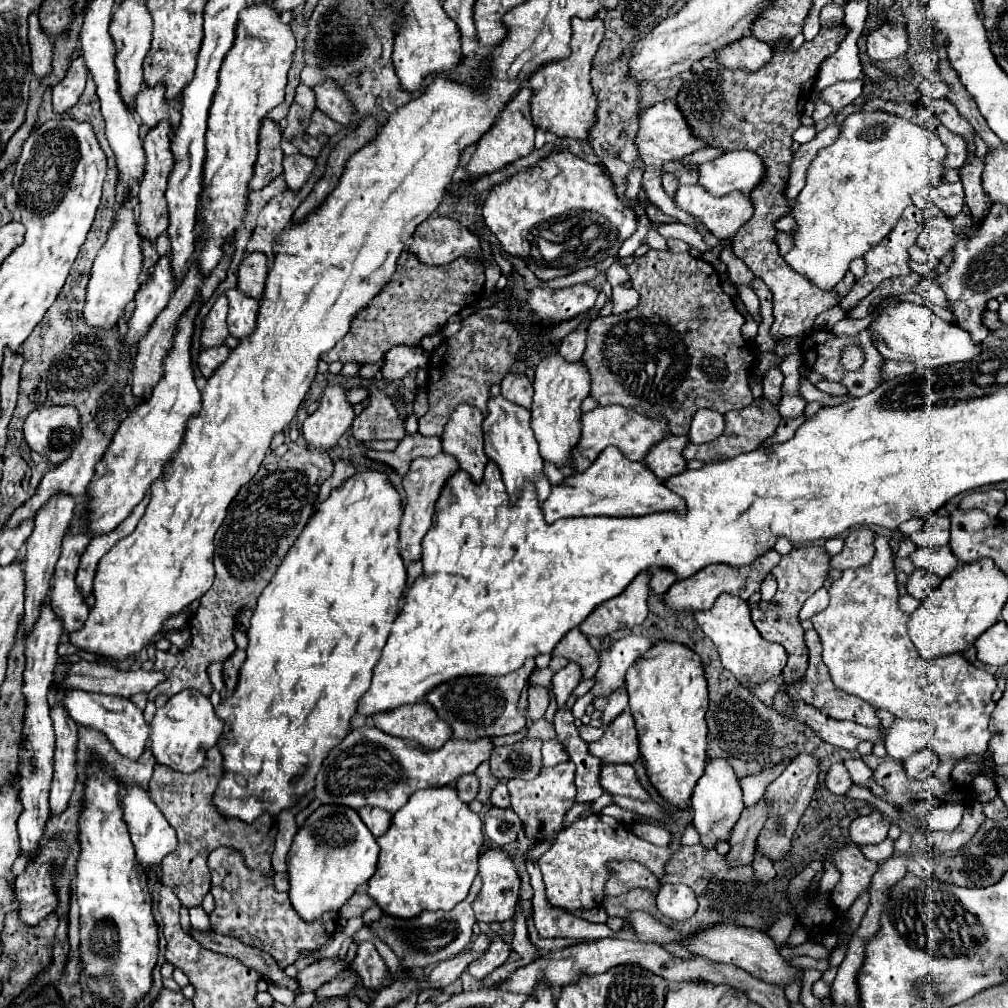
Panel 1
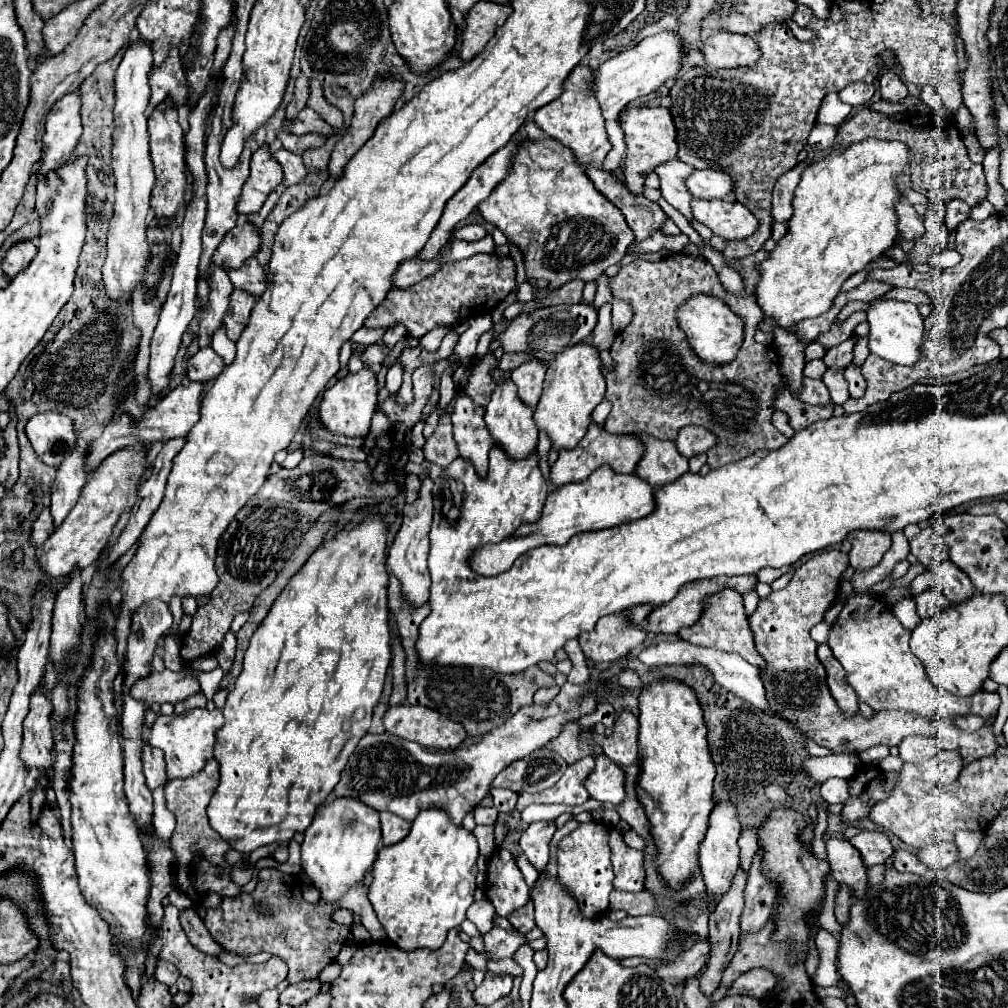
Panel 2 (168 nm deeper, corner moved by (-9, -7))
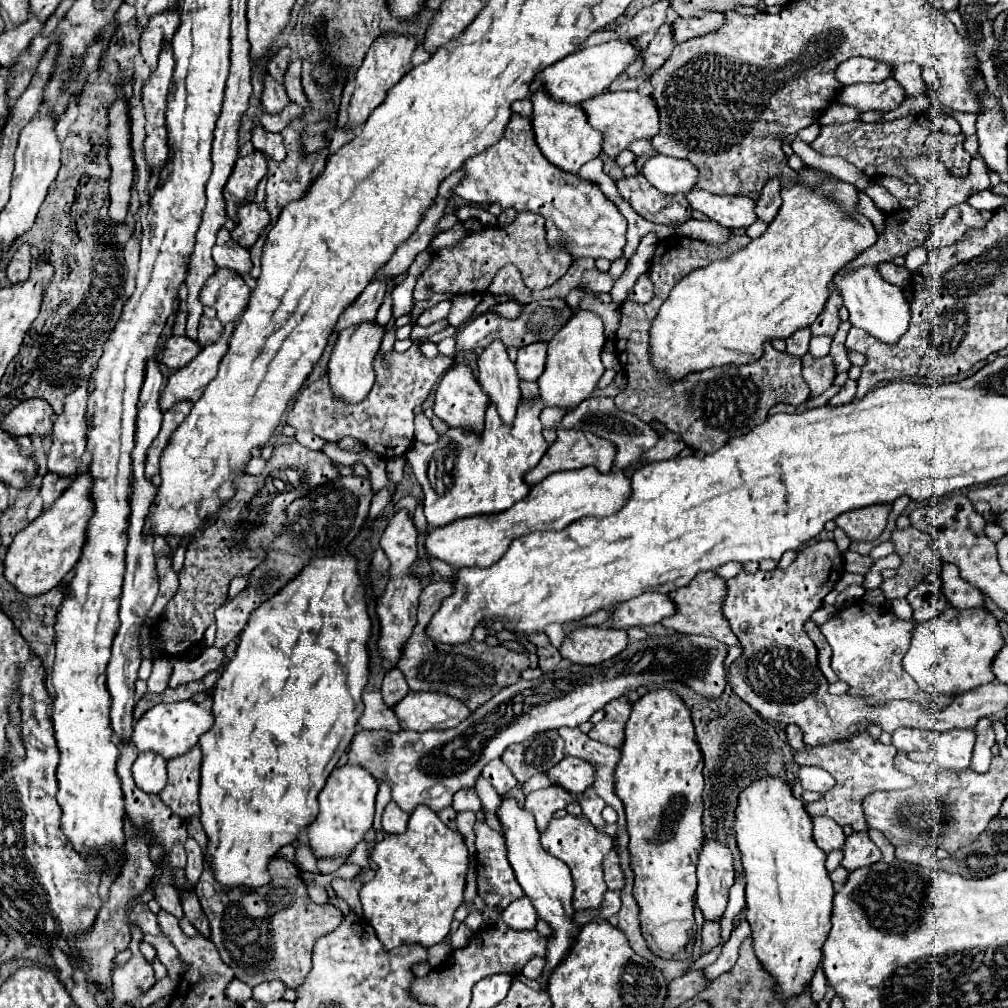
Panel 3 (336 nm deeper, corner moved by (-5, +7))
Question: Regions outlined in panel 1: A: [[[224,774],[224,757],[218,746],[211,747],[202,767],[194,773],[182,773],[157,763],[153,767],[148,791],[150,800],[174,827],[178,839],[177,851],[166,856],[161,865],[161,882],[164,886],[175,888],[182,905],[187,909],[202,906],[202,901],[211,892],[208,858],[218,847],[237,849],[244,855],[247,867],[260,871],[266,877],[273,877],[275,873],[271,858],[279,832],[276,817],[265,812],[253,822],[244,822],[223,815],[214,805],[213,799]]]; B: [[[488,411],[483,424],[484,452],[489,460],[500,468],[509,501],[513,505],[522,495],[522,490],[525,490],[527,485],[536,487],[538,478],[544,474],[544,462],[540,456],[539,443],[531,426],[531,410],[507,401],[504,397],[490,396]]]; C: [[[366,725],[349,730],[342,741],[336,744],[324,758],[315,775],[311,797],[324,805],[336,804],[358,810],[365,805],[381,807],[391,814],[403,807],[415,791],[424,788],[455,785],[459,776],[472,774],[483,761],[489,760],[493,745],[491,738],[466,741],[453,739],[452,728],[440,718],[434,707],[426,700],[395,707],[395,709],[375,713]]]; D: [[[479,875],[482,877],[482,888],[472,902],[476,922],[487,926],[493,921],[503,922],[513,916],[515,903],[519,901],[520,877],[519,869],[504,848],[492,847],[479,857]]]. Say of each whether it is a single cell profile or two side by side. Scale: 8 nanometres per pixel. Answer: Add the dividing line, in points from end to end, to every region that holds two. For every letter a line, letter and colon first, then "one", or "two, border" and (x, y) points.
A: one
B: one
C: two, border (369, 722), (388, 734), (414, 740), (427, 749), (438, 748), (451, 738)
D: one

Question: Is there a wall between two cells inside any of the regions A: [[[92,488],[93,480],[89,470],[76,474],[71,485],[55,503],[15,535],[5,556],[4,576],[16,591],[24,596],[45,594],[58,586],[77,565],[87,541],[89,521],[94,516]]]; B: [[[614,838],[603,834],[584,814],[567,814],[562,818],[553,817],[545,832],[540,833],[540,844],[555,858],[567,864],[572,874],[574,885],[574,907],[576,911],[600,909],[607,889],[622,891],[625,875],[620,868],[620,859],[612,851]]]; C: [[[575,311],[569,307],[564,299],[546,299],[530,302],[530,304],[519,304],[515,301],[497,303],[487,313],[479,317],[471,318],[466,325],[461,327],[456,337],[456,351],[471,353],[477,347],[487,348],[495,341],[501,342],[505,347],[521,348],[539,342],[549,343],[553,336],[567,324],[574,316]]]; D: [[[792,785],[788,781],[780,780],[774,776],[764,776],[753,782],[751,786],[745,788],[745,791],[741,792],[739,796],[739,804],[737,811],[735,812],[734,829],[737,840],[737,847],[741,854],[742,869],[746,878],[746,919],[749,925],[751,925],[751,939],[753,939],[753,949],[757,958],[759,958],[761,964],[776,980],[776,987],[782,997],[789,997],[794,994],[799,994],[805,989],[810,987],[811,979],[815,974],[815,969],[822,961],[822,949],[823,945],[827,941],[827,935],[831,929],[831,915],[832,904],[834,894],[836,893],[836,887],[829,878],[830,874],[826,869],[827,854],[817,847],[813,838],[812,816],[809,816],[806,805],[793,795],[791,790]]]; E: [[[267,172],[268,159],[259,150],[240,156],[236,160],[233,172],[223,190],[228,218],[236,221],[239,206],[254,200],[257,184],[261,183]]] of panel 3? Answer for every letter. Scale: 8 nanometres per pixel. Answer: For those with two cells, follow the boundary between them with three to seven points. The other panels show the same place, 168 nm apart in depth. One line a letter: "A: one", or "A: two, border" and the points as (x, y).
A: one
B: two, border (611, 850), (602, 861), (603, 878), (608, 888)
C: two, border (522, 305), (519, 313), (511, 318), (491, 310)
D: one
E: one

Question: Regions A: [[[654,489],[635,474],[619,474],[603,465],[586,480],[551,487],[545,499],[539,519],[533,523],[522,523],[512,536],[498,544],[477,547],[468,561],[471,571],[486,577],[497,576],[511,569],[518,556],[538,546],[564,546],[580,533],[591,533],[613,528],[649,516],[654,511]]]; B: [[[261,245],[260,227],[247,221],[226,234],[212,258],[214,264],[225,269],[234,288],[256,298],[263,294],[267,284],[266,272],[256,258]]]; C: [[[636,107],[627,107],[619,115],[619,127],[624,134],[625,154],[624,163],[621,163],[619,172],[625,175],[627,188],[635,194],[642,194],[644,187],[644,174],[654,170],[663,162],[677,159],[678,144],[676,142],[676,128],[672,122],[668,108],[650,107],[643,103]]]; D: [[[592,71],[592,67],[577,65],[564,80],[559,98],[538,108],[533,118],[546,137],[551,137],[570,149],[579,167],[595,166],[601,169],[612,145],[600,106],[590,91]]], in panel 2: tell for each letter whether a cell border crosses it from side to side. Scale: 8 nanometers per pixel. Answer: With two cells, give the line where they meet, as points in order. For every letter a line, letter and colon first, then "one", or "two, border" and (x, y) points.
A: one
B: two, border (255, 257), (249, 257), (237, 268), (225, 270)
C: one
D: one

